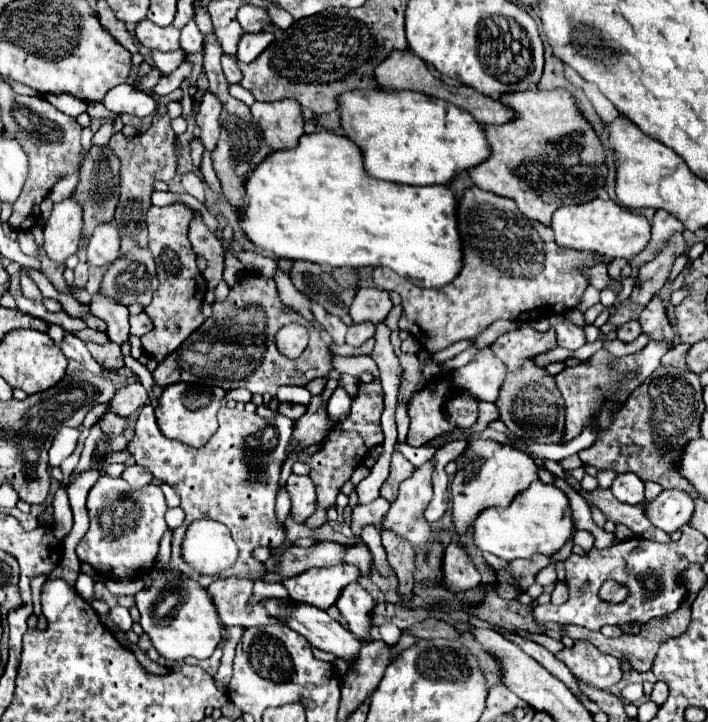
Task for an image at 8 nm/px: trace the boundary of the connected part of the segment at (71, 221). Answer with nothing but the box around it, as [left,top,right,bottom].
[45,195,83,263]

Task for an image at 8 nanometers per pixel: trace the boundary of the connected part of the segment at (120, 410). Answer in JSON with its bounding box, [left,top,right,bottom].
[109,383,149,417]

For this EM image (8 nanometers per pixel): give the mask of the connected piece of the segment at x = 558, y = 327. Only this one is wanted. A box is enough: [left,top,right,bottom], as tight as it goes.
[555,315,585,351]

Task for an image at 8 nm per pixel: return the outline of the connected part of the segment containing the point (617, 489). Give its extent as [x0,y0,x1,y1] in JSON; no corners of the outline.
[611,473,645,505]

